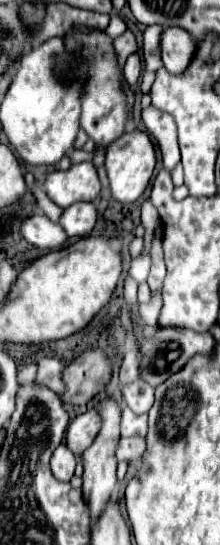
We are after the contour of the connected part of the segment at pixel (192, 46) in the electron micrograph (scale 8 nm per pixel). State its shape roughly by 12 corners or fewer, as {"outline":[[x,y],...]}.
{"outline":[[166,28],[160,40],[164,68],[186,70],[196,40],[186,30]]}

